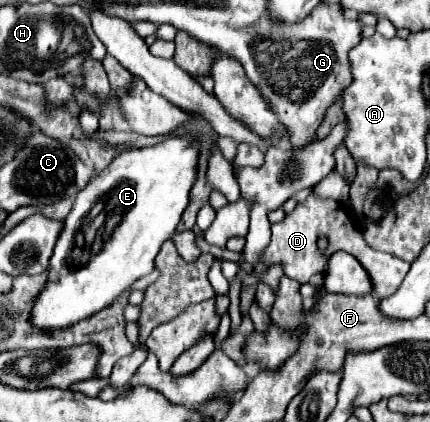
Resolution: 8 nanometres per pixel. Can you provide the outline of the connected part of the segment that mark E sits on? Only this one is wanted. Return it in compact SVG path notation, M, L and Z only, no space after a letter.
M190 133L168 137L158 145L122 151L102 173L94 177L76 195L70 215L64 219L64 229L56 241L50 259L48 283L38 295L32 309L32 325L38 329L54 329L74 325L96 311L108 307L136 279L152 273L154 259L164 241L168 241L188 205L188 193L196 181L200 143Z

